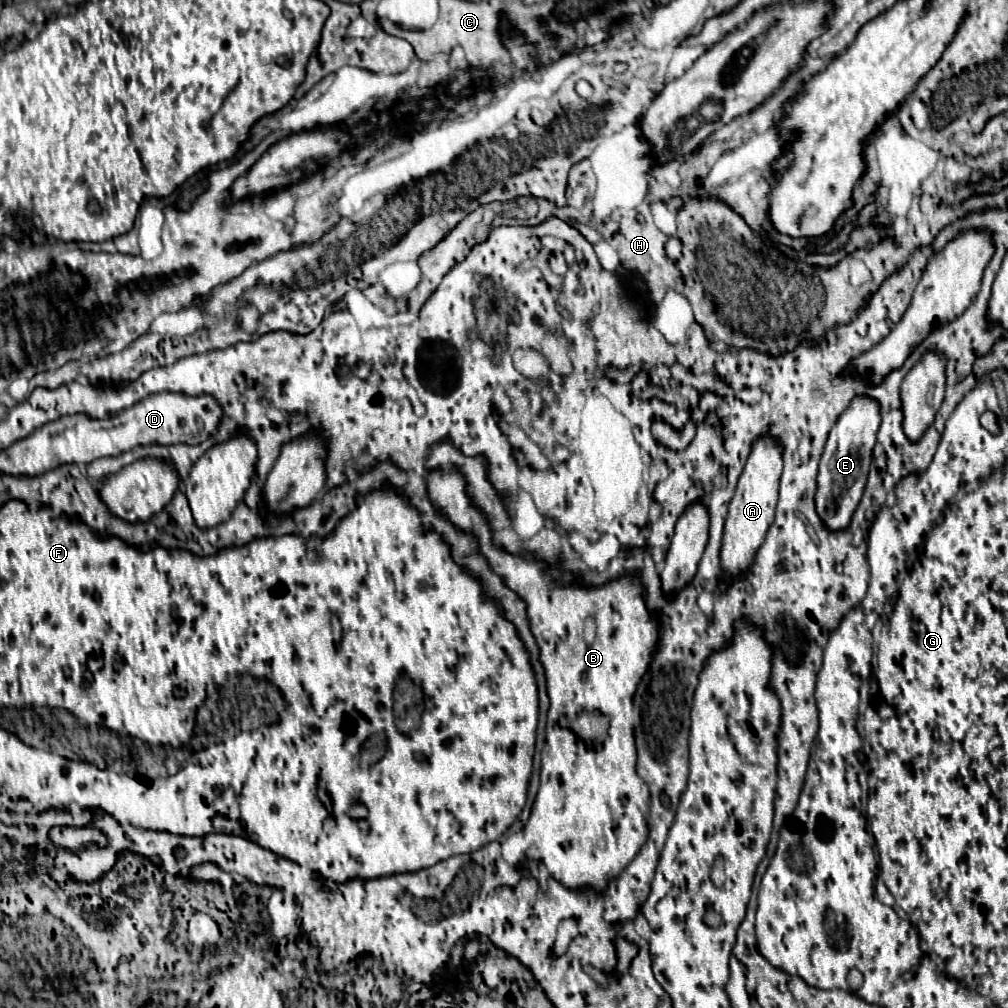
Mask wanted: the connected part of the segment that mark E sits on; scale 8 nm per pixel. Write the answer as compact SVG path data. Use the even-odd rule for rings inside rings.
M857 395L849 407L839 415L833 425L821 465L817 475L817 513L823 517L829 529L845 529L851 523L851 517L861 501L867 473L871 465L871 451L877 441L877 431L881 425L881 405L877 399L867 395Z

